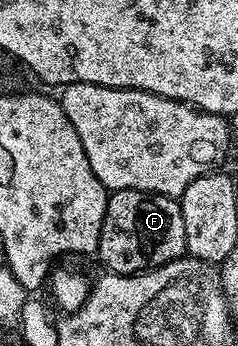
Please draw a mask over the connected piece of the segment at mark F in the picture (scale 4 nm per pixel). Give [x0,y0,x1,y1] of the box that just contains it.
[96,190,186,274]

